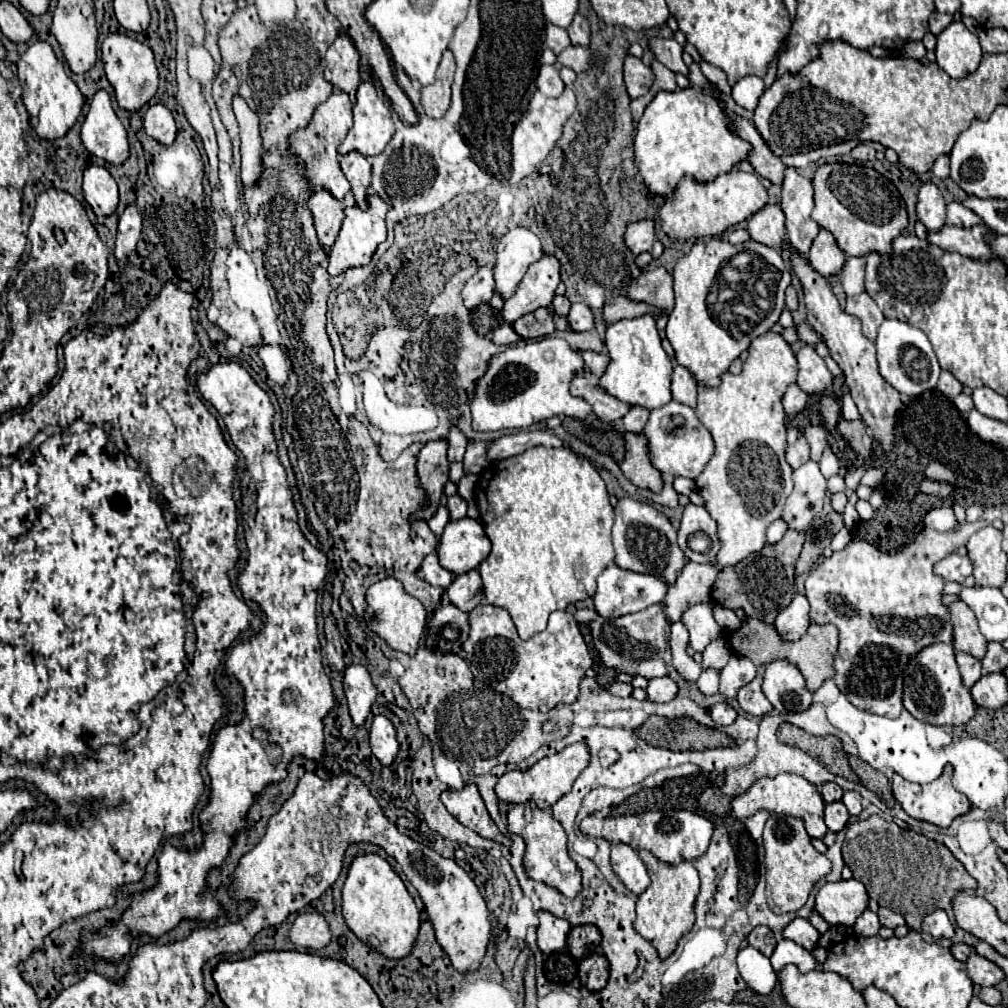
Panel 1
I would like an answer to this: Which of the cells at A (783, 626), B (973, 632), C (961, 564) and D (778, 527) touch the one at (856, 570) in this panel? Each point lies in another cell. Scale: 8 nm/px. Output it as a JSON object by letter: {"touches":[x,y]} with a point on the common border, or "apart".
{"A":{"touches":[809,607]},"B":{"touches":[950,624]},"C":{"touches":[936,562]},"D":"apart"}

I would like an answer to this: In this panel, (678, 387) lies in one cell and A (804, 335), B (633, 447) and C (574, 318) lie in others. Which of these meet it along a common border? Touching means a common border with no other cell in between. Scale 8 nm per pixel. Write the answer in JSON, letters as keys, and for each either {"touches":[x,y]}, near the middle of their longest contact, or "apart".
{"A":"apart","B":"apart","C":"apart"}

